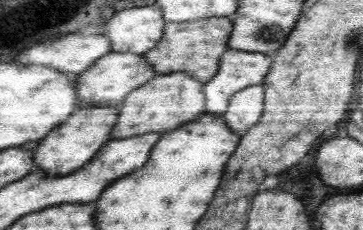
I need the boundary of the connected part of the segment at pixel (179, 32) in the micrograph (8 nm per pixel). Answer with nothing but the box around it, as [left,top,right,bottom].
[143,17,233,84]

